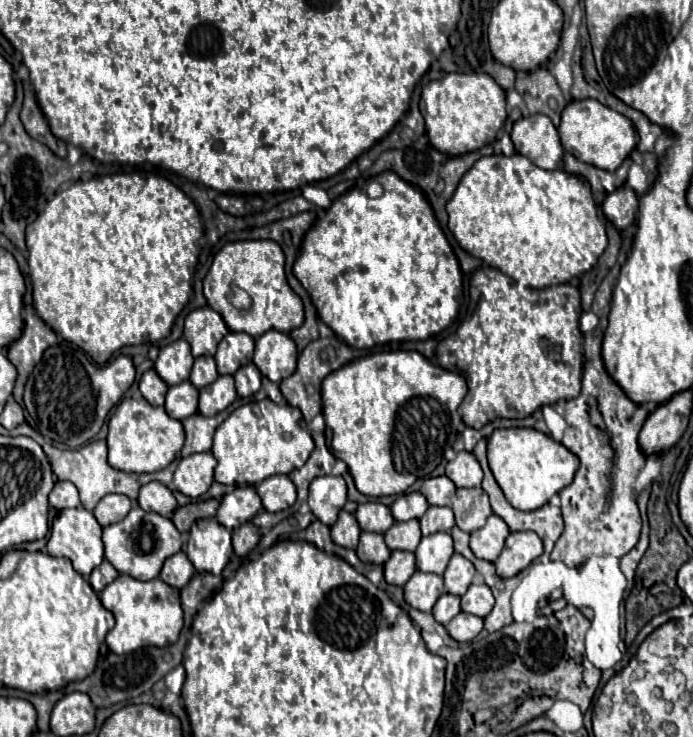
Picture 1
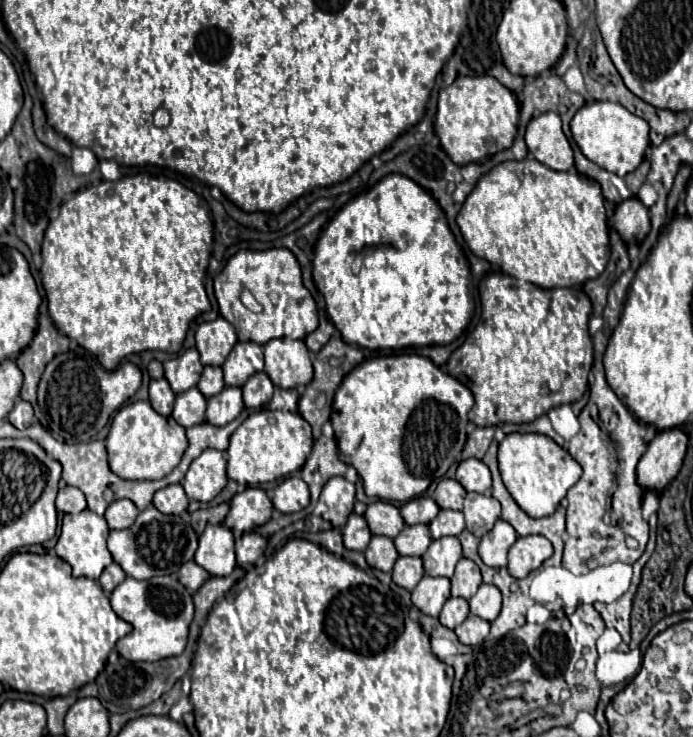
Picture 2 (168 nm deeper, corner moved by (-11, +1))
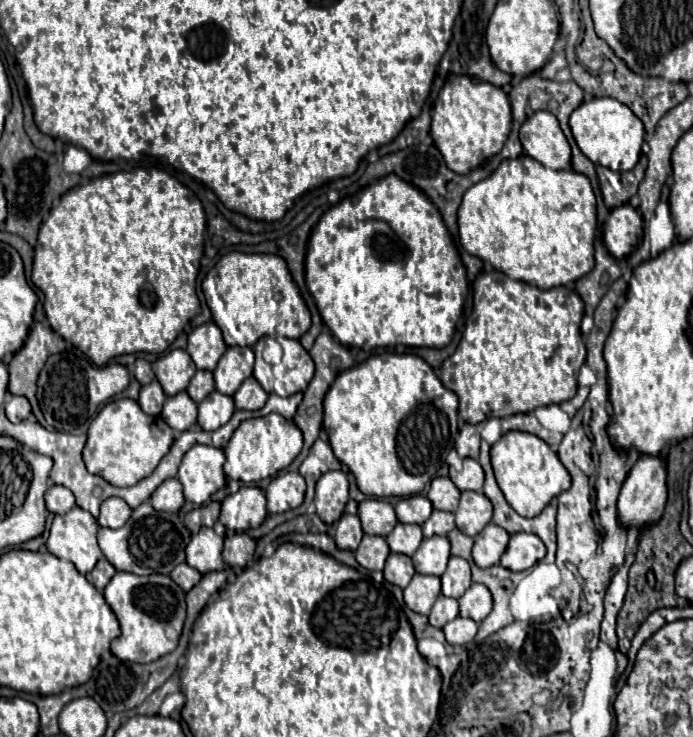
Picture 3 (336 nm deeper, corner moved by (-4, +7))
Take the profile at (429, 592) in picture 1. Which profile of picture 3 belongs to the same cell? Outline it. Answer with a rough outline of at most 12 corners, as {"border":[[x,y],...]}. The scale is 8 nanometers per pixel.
{"border":[[416,573],[404,589],[406,605],[430,613],[440,577]]}

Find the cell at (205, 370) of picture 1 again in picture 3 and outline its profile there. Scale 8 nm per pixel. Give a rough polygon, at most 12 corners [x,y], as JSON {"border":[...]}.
{"border":[[196,371],[186,391],[196,403],[214,391],[212,371]]}

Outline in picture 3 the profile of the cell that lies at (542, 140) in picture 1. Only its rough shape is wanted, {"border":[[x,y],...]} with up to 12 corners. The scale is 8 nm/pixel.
{"border":[[552,113],[520,127],[524,151],[548,169],[570,167],[570,145]]}

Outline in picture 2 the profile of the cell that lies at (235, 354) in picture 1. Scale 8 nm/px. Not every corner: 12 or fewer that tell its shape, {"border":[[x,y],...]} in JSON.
{"border":[[237,343],[223,363],[227,387],[263,371],[263,347]]}

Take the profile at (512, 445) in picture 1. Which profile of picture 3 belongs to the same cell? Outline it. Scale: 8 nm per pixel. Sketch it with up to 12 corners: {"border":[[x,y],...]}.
{"border":[[508,431],[490,449],[508,505],[536,517],[570,487],[540,437]]}

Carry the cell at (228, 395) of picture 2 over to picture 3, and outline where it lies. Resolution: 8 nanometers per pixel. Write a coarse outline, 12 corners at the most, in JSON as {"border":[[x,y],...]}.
{"border":[[212,391],[198,405],[204,431],[222,427],[234,413],[234,399]]}

